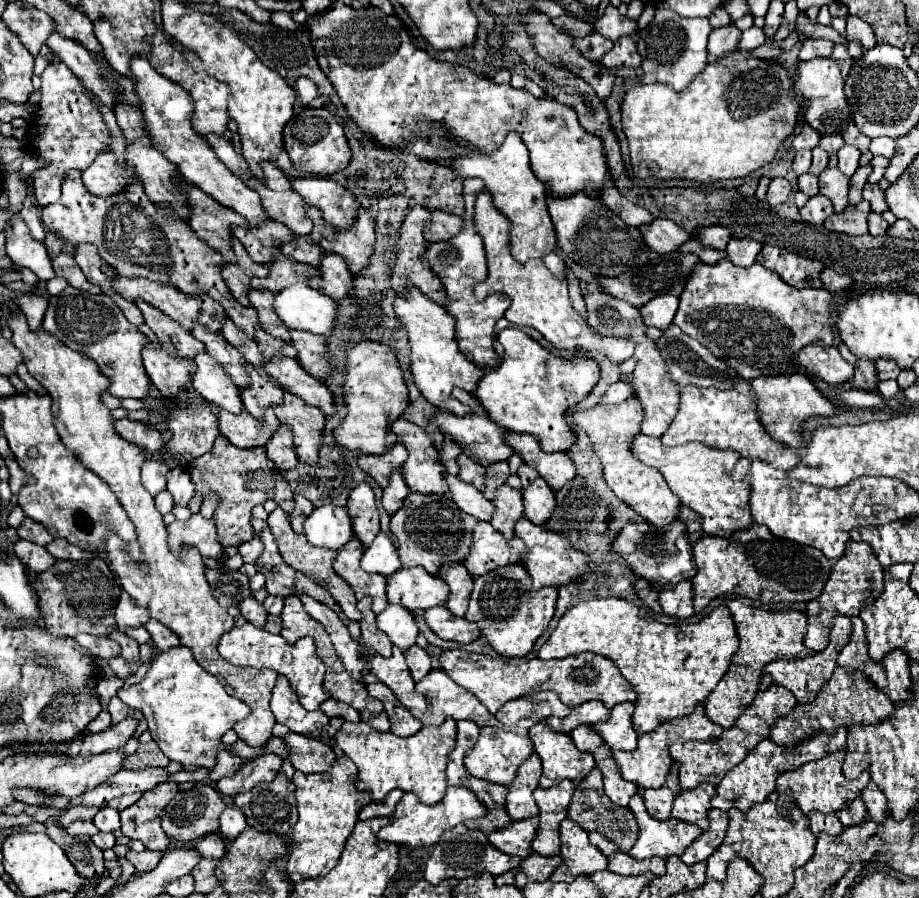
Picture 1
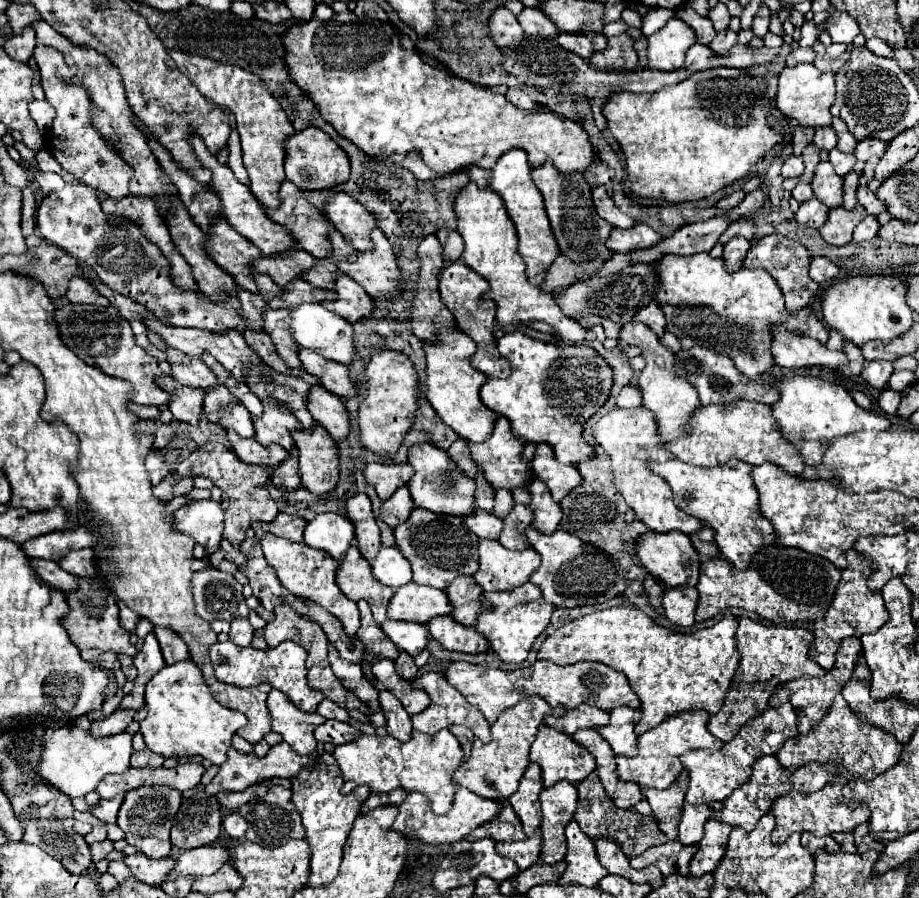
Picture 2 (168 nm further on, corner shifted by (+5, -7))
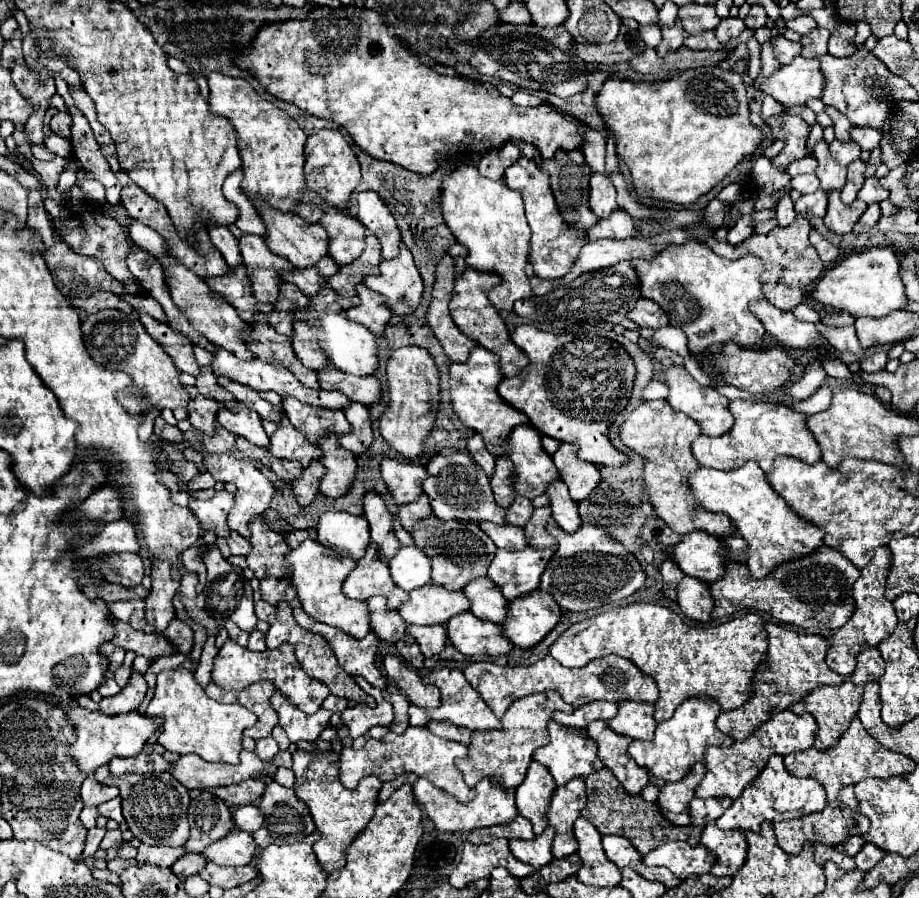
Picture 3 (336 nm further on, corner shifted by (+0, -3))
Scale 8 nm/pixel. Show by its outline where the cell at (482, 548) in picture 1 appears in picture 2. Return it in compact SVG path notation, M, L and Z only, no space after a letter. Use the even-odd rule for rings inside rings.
M482 539L480 547L480 567L474 579L484 587L484 591L510 591L526 583L528 577L540 567L540 555L534 549L510 551L498 541Z

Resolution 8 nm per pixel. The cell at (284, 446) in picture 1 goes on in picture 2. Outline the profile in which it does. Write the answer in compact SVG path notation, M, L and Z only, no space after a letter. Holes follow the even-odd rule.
M296 447L294 451L290 451L290 459L272 471L272 481L276 487L286 487L288 491L296 491L302 487L300 475L298 475L298 449Z

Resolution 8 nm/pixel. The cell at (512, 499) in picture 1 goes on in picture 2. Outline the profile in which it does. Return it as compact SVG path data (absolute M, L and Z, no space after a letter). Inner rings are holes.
M514 505L514 509L510 511L510 515L504 519L504 531L500 535L500 543L506 549L528 549L530 543L526 539L526 527L534 521L534 515L530 515L530 507L526 505Z

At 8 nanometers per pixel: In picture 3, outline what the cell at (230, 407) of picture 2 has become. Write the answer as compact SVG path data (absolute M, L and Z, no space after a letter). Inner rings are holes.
M237 401L237 411L229 411L227 407L223 407L219 413L217 413L217 421L231 433L235 435L241 435L245 439L249 439L253 445L259 445L259 447L267 447L267 433L261 425L261 417L247 409L243 405L243 401Z

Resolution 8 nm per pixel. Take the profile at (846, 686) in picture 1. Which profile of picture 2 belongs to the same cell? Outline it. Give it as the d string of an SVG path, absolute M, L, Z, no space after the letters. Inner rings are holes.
M838 693L834 699L834 705L830 707L830 711L826 713L824 721L820 725L816 725L806 737L796 737L796 739L788 739L784 743L784 747L776 753L780 765L788 771L796 771L798 767L816 761L816 763L834 763L838 761L838 775L846 777L846 779L864 779L870 781L874 777L878 777L880 773L888 771L890 767L894 767L900 759L900 751L902 745L886 731L860 721L852 709L848 707L848 703L842 699L842 695Z

